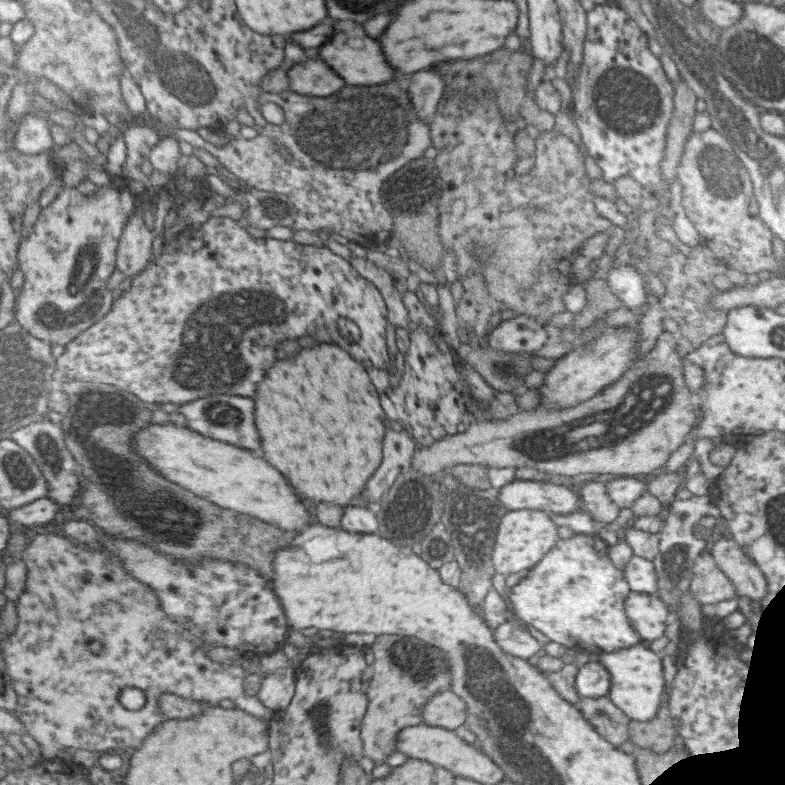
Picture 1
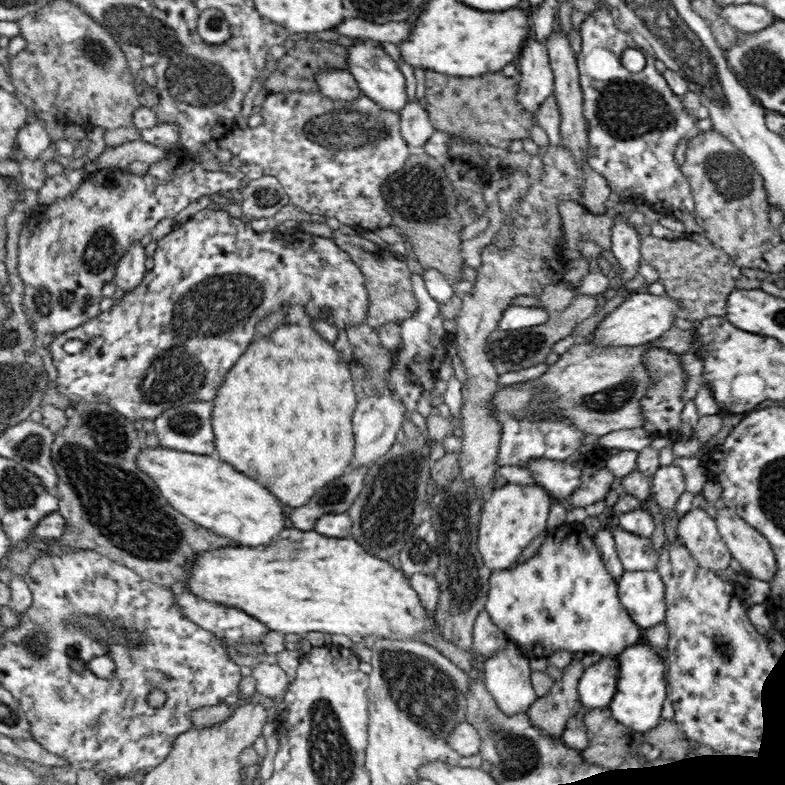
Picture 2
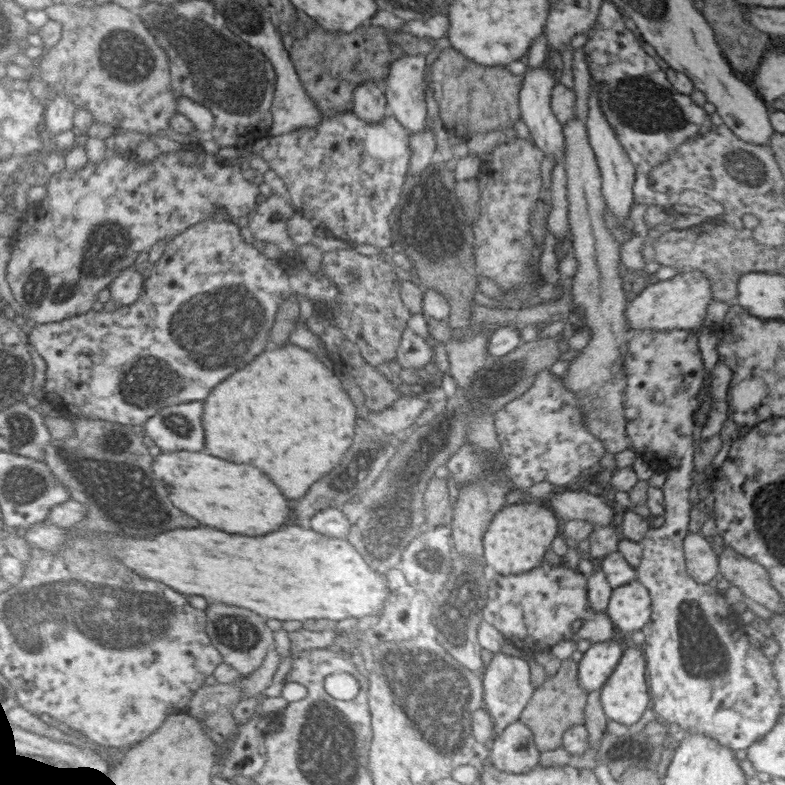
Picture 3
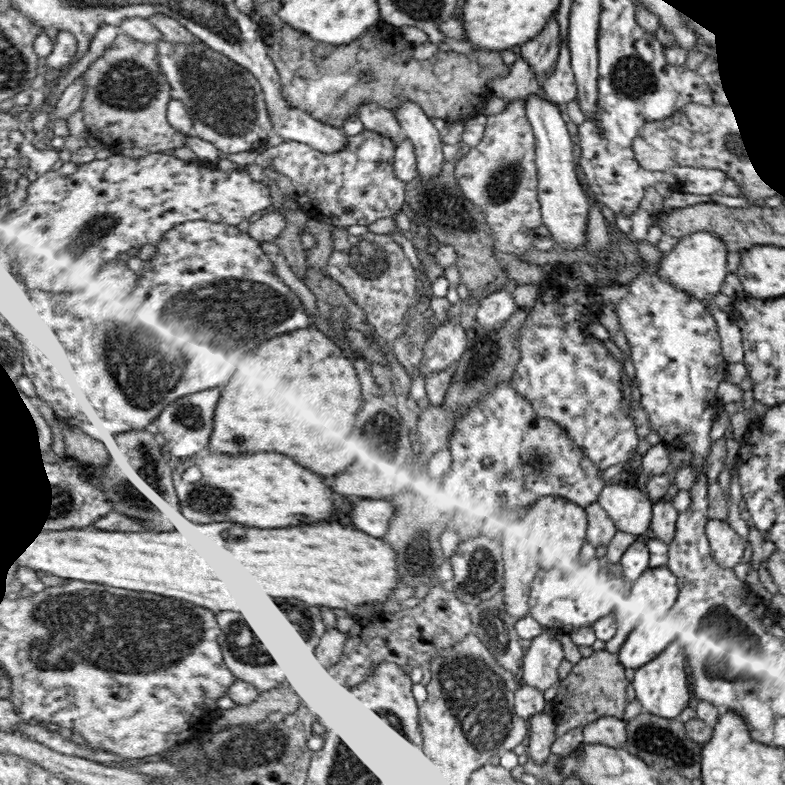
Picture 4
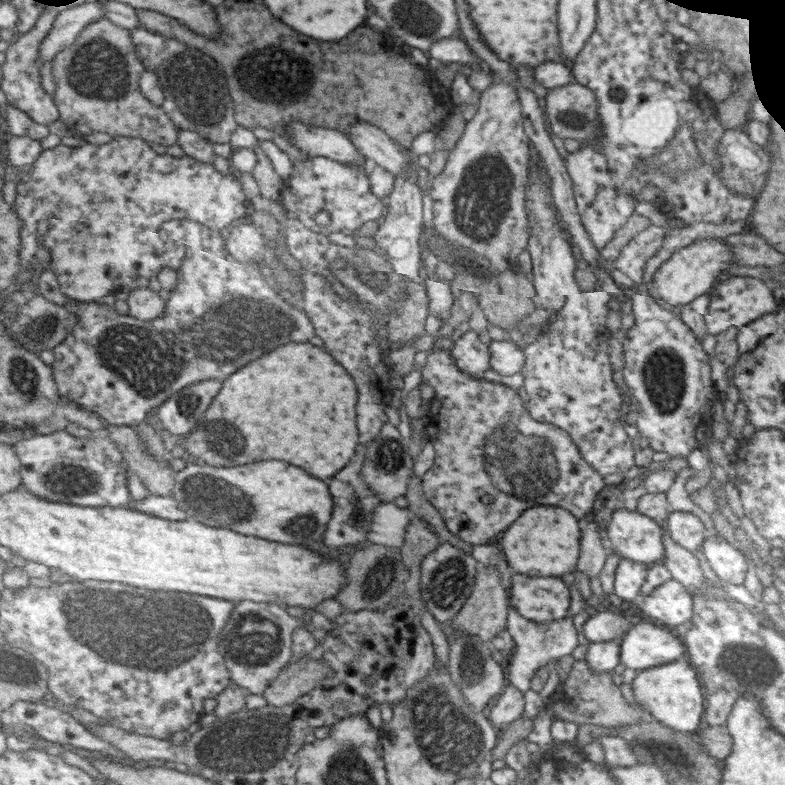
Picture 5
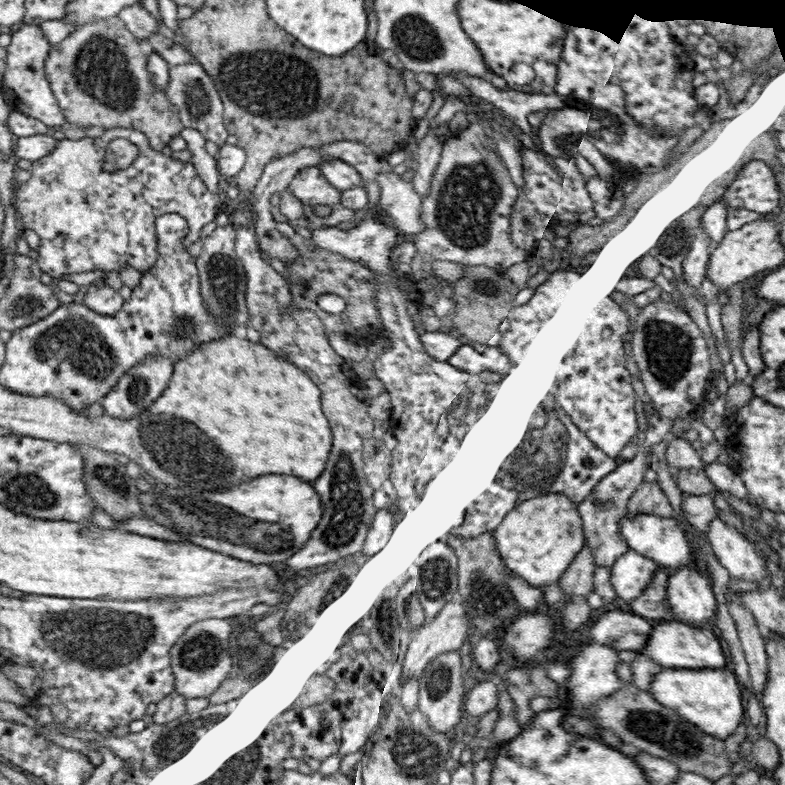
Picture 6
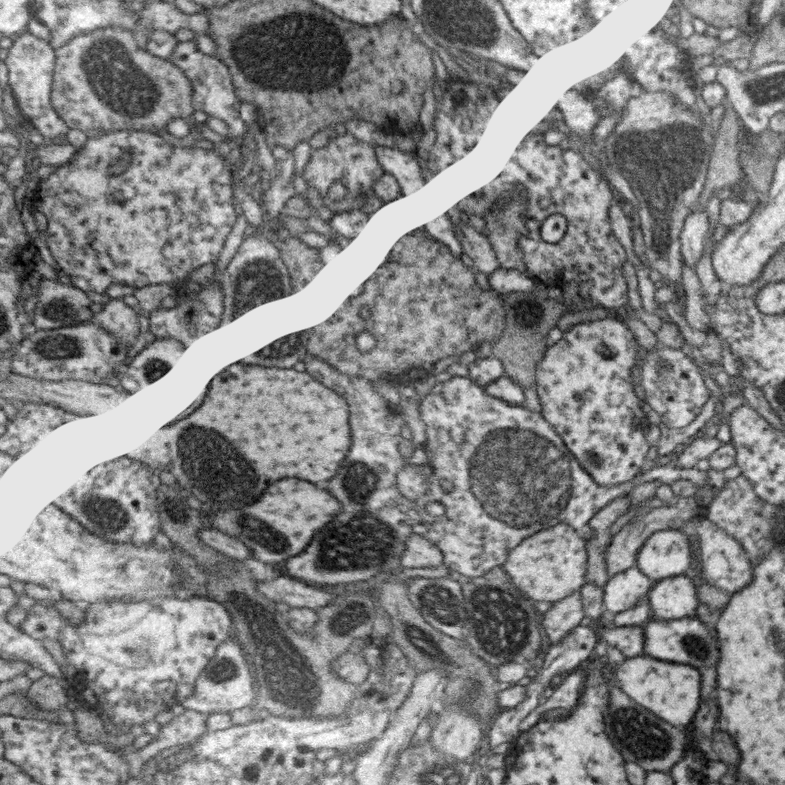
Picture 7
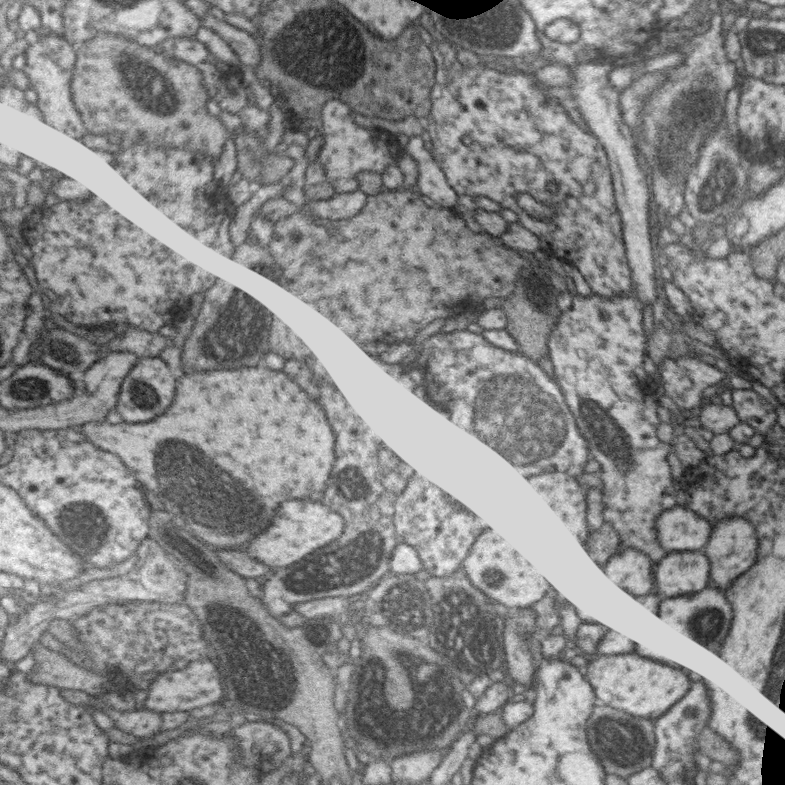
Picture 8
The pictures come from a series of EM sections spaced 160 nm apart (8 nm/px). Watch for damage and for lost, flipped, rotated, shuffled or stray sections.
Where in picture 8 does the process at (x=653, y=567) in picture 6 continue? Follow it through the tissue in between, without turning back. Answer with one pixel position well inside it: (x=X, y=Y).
(x=628, y=570)

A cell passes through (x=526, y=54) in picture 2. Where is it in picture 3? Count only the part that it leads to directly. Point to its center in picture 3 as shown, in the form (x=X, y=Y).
(x=536, y=107)

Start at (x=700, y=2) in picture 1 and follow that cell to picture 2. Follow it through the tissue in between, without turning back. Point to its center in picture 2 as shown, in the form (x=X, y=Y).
(x=748, y=18)

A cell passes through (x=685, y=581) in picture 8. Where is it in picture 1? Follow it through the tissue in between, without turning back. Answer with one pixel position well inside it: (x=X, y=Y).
(x=649, y=614)

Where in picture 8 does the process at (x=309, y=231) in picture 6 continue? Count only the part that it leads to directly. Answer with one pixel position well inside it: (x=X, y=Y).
(x=347, y=152)

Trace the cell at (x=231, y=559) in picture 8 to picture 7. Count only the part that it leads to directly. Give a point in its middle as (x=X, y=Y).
(x=234, y=548)

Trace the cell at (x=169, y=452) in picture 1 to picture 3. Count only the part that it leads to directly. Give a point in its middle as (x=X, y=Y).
(x=239, y=499)

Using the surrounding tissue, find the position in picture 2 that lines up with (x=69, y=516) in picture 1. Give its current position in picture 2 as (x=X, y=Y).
(x=66, y=536)

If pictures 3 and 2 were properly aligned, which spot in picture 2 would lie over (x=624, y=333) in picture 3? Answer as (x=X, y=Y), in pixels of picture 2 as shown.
(x=618, y=330)

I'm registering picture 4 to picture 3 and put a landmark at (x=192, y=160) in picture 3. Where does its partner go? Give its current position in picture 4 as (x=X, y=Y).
(x=186, y=168)

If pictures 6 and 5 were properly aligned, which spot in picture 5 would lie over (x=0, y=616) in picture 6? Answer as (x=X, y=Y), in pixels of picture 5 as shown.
(x=53, y=606)

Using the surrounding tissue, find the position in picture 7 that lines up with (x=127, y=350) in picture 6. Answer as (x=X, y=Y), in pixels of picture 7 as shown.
(x=151, y=352)

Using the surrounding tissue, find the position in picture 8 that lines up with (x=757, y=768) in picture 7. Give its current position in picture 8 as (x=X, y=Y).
(x=734, y=767)

